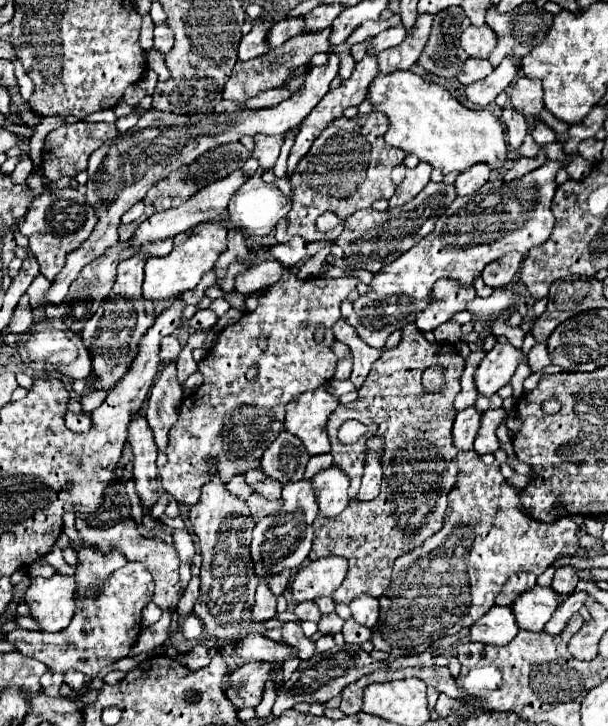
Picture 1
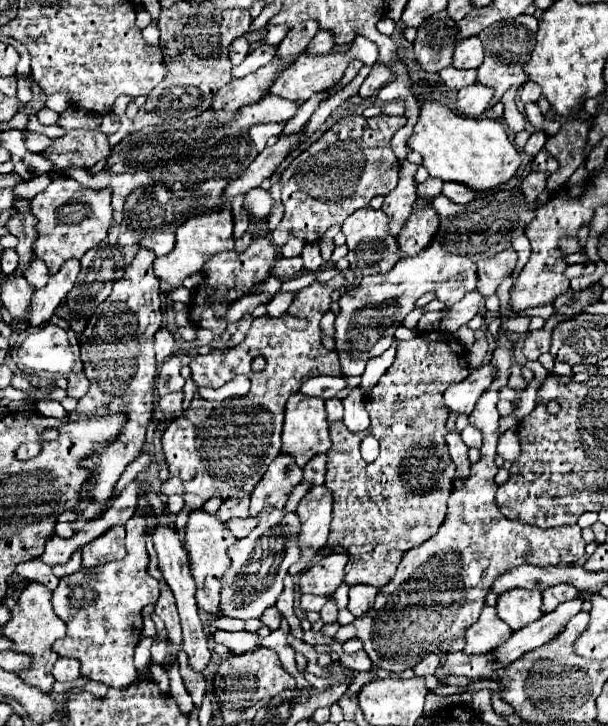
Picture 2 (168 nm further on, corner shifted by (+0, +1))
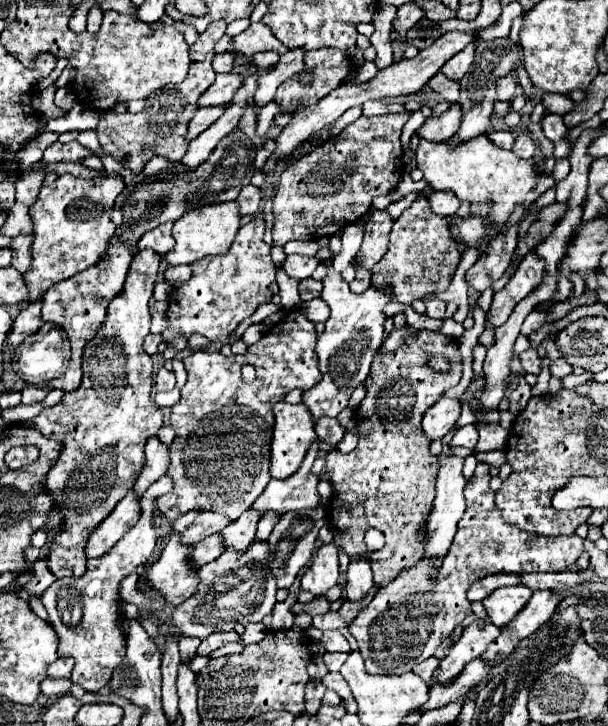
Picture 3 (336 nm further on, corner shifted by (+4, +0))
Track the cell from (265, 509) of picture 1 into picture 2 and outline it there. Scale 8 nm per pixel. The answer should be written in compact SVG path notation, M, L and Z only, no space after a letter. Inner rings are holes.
M235 518L235 520L227 522L227 528L231 530L231 534L237 540L241 540L255 528L255 524L257 524L257 518Z

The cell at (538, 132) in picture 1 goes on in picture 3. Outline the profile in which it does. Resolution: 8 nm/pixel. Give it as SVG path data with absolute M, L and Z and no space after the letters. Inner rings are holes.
M521 133L517 137L517 141L515 141L515 147L513 147L517 157L533 157L535 149L537 149L537 145L535 145L535 141L527 133Z

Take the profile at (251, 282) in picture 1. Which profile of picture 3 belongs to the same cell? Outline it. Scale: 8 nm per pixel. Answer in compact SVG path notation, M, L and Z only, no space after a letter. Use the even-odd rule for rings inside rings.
M287 255L287 259L283 261L283 271L301 281L301 279L307 279L313 275L315 267L319 265L319 261L315 257L303 257L303 255Z

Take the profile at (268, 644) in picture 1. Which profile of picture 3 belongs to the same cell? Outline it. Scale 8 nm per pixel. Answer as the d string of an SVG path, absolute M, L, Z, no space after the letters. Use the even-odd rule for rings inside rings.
M217 631L217 633L211 633L207 639L201 641L201 645L197 649L197 655L209 657L211 651L219 649L225 643L233 643L233 641L241 641L241 635L235 633L235 631Z

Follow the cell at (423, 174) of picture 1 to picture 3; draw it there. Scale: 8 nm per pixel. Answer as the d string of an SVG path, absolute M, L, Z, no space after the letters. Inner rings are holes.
M373 209L367 235L363 237L363 245L357 253L357 263L361 263L365 269L371 269L387 251L389 243L389 231L393 229L393 219L387 213L387 209Z

